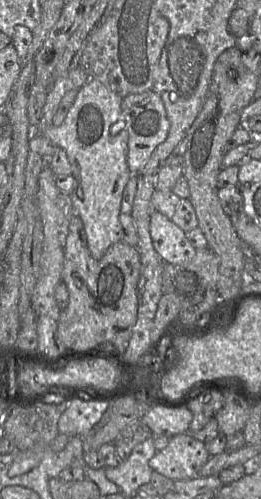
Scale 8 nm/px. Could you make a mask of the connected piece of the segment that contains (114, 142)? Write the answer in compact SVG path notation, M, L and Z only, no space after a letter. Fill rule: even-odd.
M89 80L81 89L79 89L78 95L61 126L56 127L54 125L51 125L47 127L44 131L35 131L34 129L34 135L45 136L52 143L54 143L57 147L63 149L67 154L68 160L72 168L71 175L74 177L73 191L70 194L72 206L74 208L75 213L80 217L83 223L84 230L86 233L88 250L90 254L92 255L92 257L96 260L101 259L102 256L105 254L105 252L111 245L123 240L123 229L119 221L119 215L121 213L121 201L122 201L123 190L127 182L129 181L130 177L132 176L132 173L129 170L128 165L127 165L128 131L126 129L124 115L121 110L122 100L123 100L122 97L120 97L118 94L114 93L109 88L104 86L101 82L96 81L96 80Z

